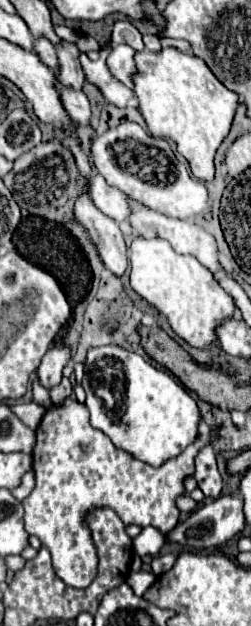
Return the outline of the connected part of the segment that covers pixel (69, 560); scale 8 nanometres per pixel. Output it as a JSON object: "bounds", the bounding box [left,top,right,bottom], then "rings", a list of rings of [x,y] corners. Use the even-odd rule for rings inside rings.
{"bounds":[22,397,210,587],"rings":[[[66,397],[60,405],[52,405],[46,409],[40,425],[36,427],[36,447],[34,447],[34,473],[36,473],[36,487],[34,491],[22,501],[24,505],[24,523],[26,531],[30,535],[36,535],[42,545],[52,555],[52,565],[56,575],[70,587],[88,587],[94,581],[98,557],[94,551],[94,543],[90,539],[90,529],[86,527],[84,515],[86,511],[92,511],[94,507],[110,507],[116,511],[116,515],[122,519],[124,525],[140,525],[140,527],[158,527],[162,533],[176,527],[180,519],[180,509],[176,507],[176,499],[186,493],[184,481],[186,477],[194,477],[194,459],[202,447],[206,447],[210,439],[206,439],[202,433],[198,439],[188,445],[182,455],[166,461],[162,467],[150,467],[144,461],[138,461],[134,455],[116,449],[112,441],[98,429],[90,427],[88,411],[82,403],[76,401],[76,397]]]}

